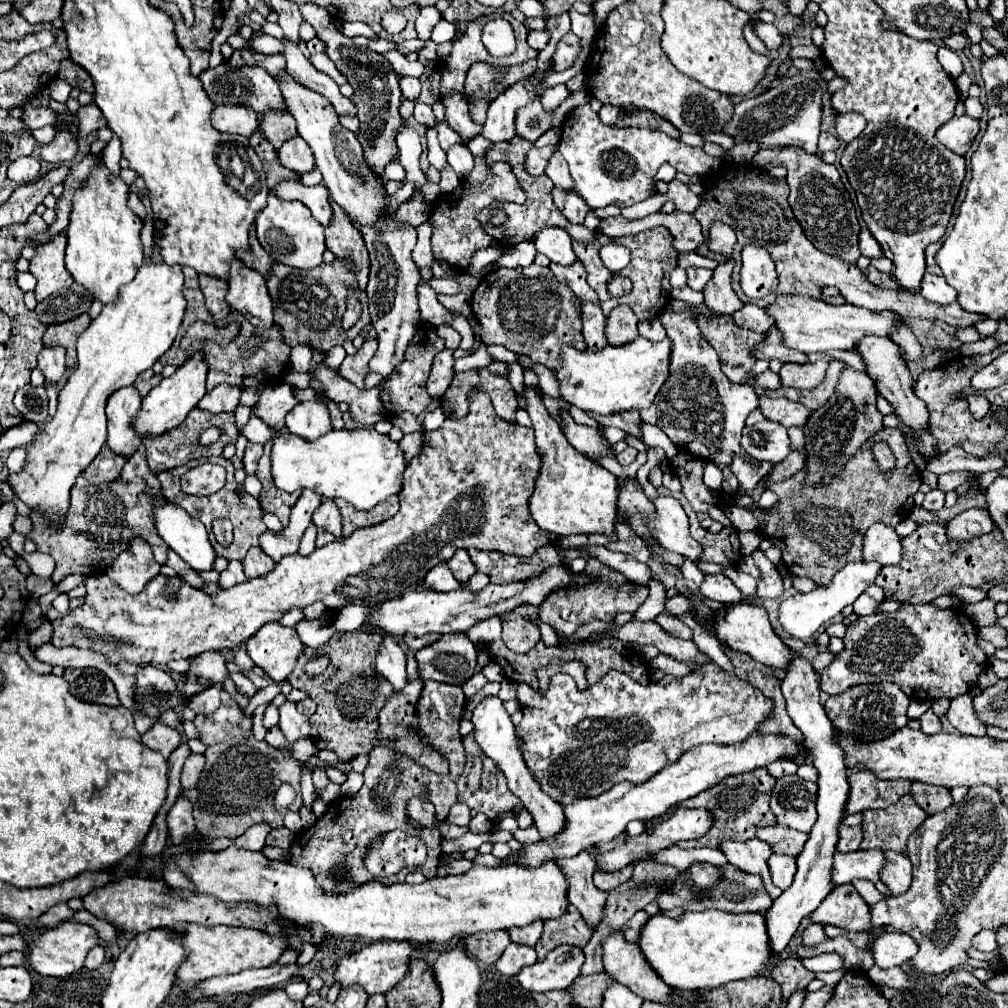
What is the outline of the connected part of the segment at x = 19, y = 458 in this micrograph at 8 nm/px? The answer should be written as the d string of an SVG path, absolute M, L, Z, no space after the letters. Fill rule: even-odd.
M15 448L15 450L9 454L5 464L12 473L19 474L19 472L23 472L23 468L25 468L25 464L27 464L27 450Z

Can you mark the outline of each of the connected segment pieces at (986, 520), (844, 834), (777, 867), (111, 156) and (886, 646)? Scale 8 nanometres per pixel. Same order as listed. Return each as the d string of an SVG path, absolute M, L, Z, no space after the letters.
M969 508L957 514L947 526L949 526L949 538L953 540L971 540L997 528L985 508Z
M841 826L839 828L839 842L837 852L853 852L859 848L863 840L863 826Z
M773 854L773 858L769 858L769 868L771 868L771 880L775 886L779 886L781 890L785 890L797 872L797 864L793 856L785 856L785 854Z
M113 134L113 138L107 142L107 146L103 150L103 164L107 166L111 176L119 176L119 170L121 170L119 160L121 160L121 142L119 142L117 134Z
M903 604L895 614L861 616L847 628L845 650L821 672L821 688L841 694L857 684L893 682L913 700L951 700L971 692L987 666L975 638L977 630L961 612L939 610L933 604Z

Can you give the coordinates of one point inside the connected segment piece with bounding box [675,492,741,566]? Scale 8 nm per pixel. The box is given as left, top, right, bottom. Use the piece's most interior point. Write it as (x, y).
(723, 548)

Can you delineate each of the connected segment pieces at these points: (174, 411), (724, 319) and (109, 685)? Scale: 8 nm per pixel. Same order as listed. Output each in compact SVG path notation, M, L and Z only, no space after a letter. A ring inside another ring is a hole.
M193 354L181 368L175 370L173 376L163 378L153 390L143 398L141 410L137 412L137 418L133 420L133 430L141 434L141 438L155 438L157 434L165 434L185 420L185 416L197 406L197 402L205 396L205 378L207 378L207 366L203 364L201 354Z
M697 316L697 324L703 338L719 354L725 376L731 382L745 382L751 378L751 370L757 362L757 358L753 358L753 346L761 344L761 340L765 340L765 334L737 326L731 316Z
M95 668L65 670L63 678L69 682L71 694L83 702L107 704L107 706L119 706L121 704L113 682Z

